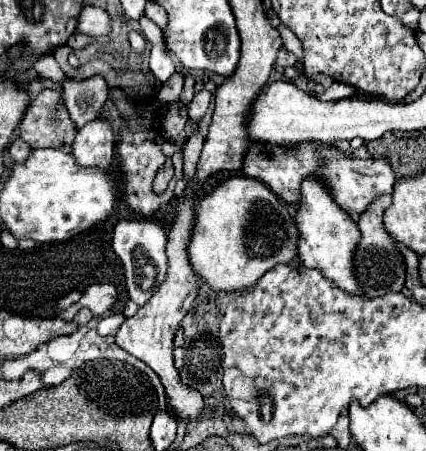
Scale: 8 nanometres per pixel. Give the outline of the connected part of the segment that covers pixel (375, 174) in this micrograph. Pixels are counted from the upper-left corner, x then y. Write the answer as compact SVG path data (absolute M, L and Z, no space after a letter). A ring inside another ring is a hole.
M301 141L291 147L283 147L281 157L273 157L271 153L261 153L261 145L253 145L243 159L243 175L253 177L257 181L263 181L279 199L291 205L299 205L301 197L301 183L305 177L315 177L321 181L333 201L351 217L359 219L359 215L381 195L393 193L395 175L391 171L391 165L385 161L375 159L353 159L339 151L333 145L319 143L319 141Z

